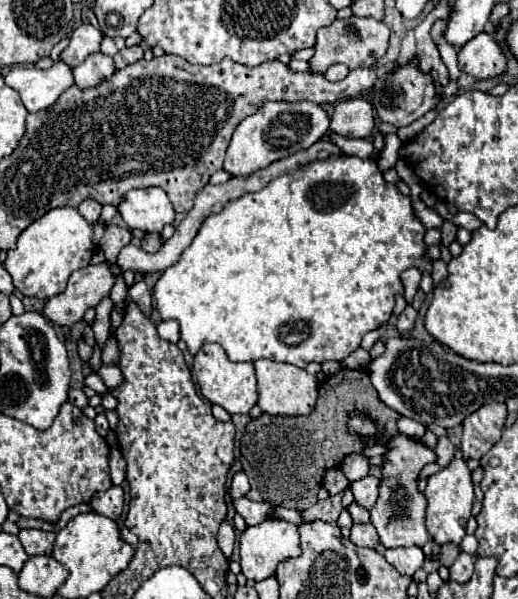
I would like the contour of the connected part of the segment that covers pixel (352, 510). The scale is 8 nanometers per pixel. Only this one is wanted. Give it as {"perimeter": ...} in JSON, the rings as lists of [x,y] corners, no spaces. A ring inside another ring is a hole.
{"perimeter":[[[351,503],[351,505],[347,507],[347,511],[349,511],[349,515],[351,515],[351,519],[353,519],[355,523],[367,523],[367,521],[369,521],[369,511],[363,509],[363,507],[359,507],[357,503]]]}

